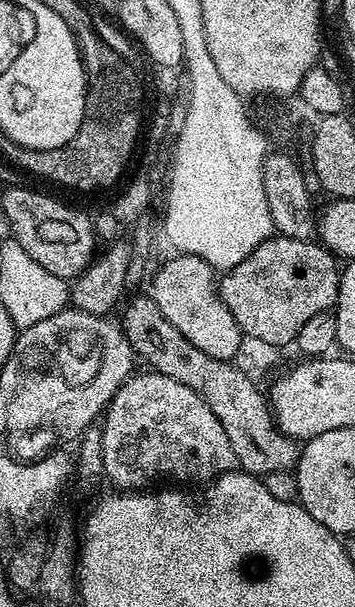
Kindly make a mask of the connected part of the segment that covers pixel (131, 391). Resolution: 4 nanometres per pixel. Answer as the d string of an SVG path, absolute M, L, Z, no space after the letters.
M156 372L144 373L132 375L119 387L105 410L105 419L101 424L104 477L110 480L113 484L111 486L118 491L144 491L156 485L153 483L160 478L174 483L203 484L222 473L236 469L238 464L236 455L233 454L233 446L230 445L221 422L204 399L173 378Z

